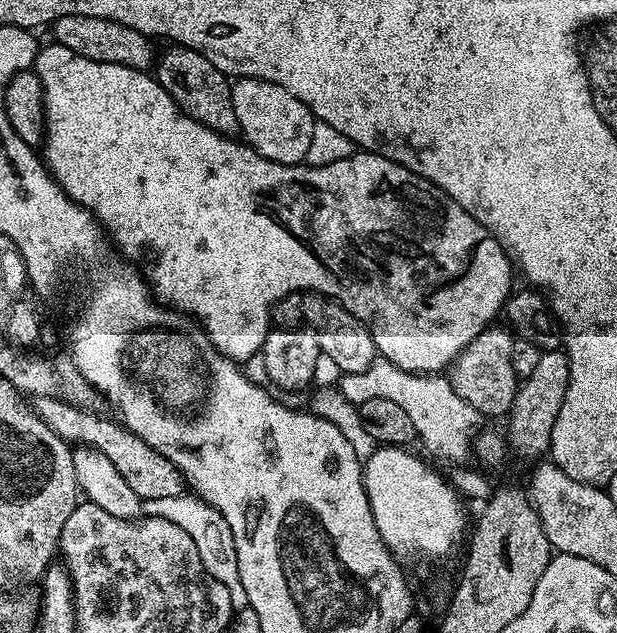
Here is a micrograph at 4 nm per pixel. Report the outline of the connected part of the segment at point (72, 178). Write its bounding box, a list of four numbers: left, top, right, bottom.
[35,42,515,374]

